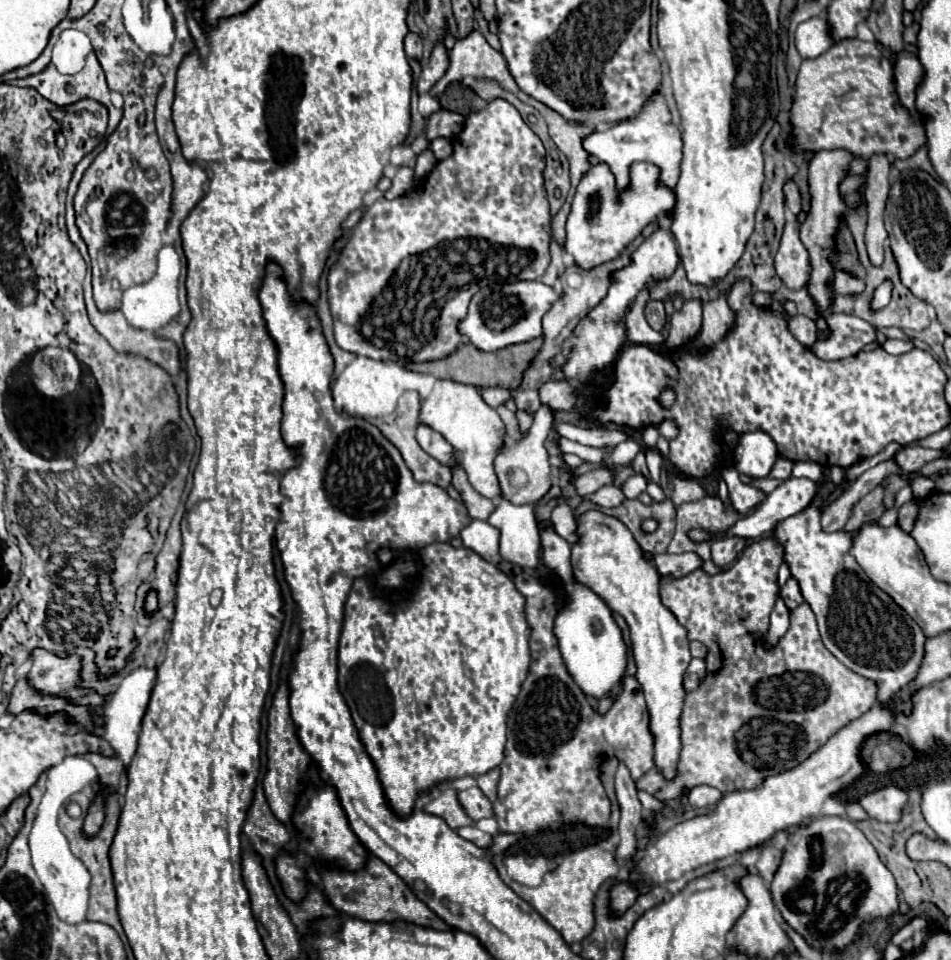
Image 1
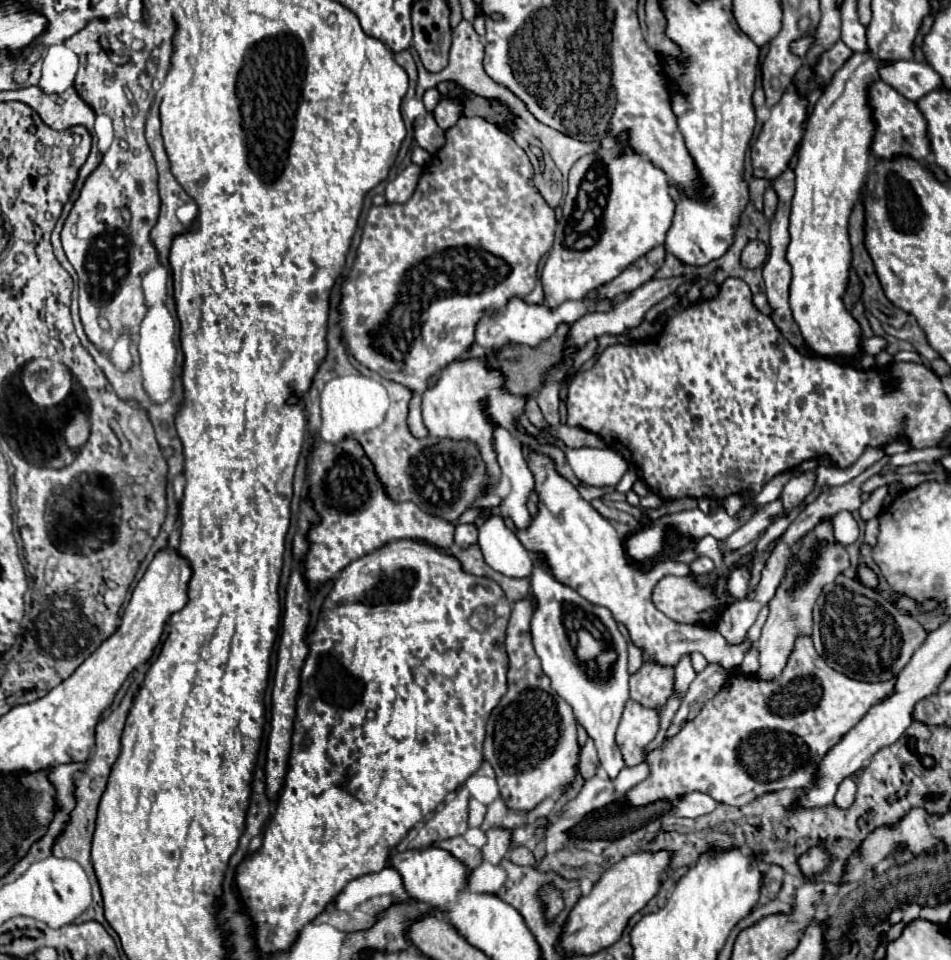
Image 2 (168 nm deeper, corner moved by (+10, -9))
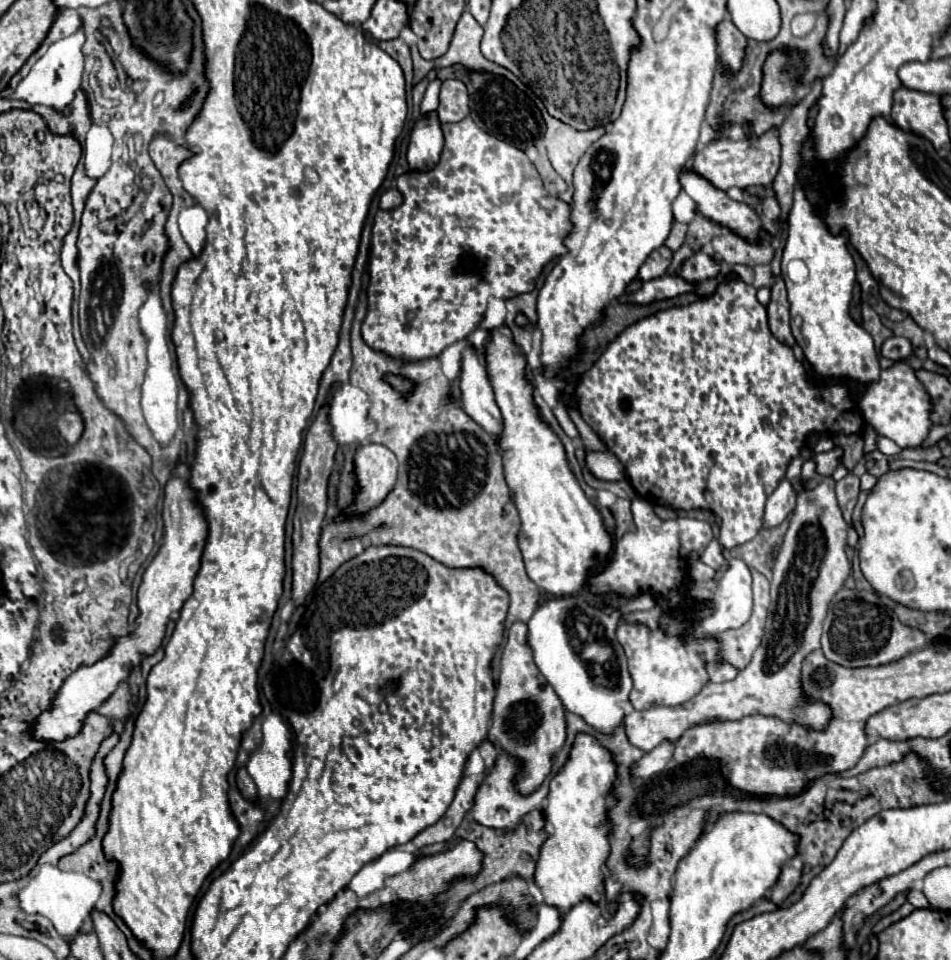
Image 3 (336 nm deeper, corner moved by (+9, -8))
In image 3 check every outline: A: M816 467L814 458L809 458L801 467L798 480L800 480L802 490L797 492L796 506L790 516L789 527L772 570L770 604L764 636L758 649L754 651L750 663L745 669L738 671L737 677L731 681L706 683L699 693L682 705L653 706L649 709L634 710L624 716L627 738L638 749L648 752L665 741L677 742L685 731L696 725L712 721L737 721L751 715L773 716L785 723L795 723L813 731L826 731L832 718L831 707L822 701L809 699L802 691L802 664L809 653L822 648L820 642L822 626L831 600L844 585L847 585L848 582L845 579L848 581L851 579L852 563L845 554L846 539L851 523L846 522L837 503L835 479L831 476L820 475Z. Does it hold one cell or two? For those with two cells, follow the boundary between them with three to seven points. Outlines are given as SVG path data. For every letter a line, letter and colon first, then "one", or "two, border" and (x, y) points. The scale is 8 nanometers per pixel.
A: one

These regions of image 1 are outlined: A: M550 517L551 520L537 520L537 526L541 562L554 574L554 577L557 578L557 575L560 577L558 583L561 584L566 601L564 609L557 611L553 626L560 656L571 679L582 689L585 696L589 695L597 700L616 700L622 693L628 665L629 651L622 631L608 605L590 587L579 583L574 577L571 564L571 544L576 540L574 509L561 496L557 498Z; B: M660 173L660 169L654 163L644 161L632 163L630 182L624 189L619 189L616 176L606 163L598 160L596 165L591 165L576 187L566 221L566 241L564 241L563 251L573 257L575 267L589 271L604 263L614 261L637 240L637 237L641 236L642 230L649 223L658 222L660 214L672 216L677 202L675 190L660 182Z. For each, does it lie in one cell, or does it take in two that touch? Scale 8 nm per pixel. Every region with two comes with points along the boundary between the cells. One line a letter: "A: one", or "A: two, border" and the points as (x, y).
A: two, border (551, 520), (553, 528), (570, 544)
B: one

